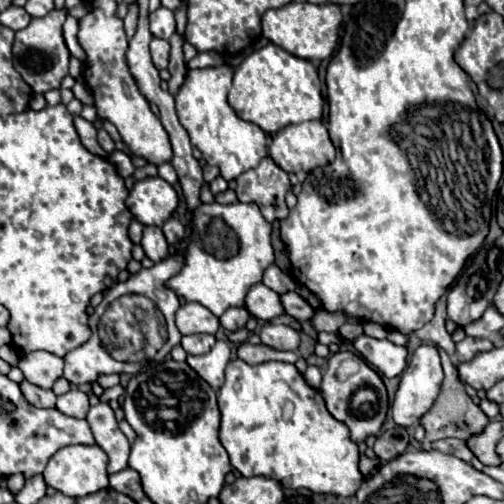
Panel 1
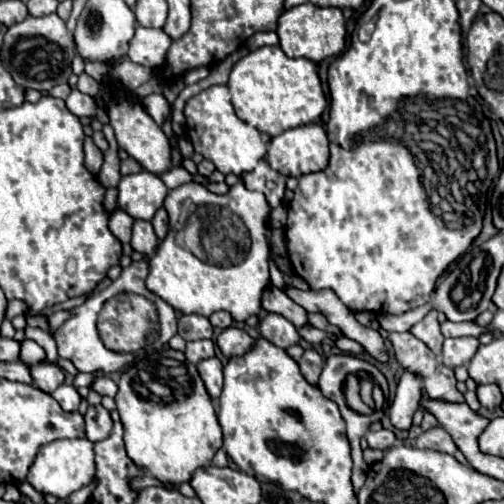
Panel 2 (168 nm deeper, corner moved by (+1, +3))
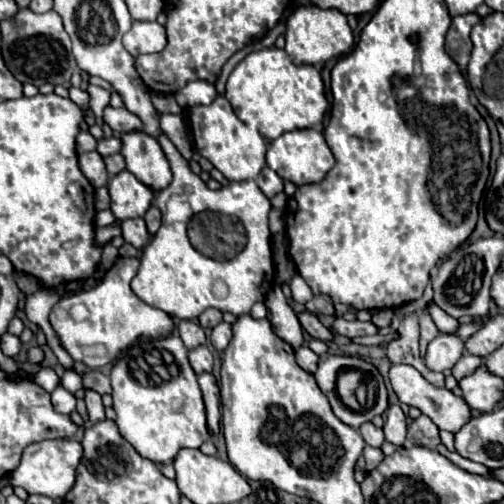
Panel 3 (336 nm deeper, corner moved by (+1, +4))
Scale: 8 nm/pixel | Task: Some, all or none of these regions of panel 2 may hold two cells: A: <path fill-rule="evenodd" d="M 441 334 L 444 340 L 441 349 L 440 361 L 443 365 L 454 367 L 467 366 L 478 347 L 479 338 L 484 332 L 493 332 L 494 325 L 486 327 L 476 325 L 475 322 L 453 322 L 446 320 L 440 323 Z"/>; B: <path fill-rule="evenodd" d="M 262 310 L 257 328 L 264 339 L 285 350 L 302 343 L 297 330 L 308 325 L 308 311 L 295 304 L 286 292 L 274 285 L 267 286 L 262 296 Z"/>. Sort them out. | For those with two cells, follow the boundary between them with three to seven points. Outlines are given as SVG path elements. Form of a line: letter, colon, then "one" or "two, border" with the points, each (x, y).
A: two, border (477, 337), (463, 335), (444, 338)
B: two, border (263, 313), (266, 311), (280, 313), (297, 328)

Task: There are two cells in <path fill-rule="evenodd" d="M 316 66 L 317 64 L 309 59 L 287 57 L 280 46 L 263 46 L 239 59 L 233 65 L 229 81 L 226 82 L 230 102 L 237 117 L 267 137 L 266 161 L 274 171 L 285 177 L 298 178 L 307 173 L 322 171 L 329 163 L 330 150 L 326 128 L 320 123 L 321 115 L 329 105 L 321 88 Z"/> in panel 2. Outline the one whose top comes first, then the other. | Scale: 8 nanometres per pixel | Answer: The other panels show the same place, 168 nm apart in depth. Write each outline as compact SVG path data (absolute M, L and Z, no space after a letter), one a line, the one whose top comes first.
M263 46L251 51L233 65L229 81L226 82L230 102L237 117L261 131L267 139L276 137L288 129L320 121L321 115L329 105L321 88L316 66L317 64L309 59L287 57L280 46Z
M320 121L288 129L284 133L267 139L266 161L274 171L285 177L301 177L327 168L330 158L329 142L325 125Z

